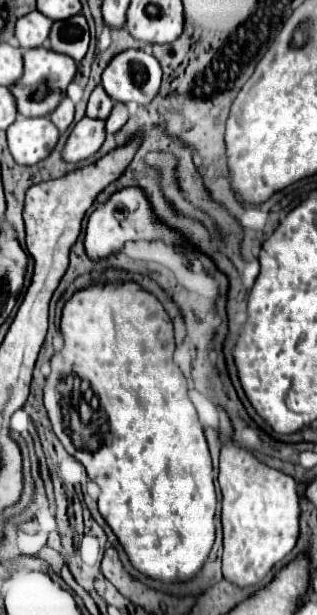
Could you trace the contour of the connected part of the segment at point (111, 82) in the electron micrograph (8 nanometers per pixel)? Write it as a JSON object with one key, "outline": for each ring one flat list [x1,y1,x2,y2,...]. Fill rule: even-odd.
{"outline":[[126,49,112,57,102,73,102,87,114,101,150,103,160,89,162,69,154,55,142,49]]}

